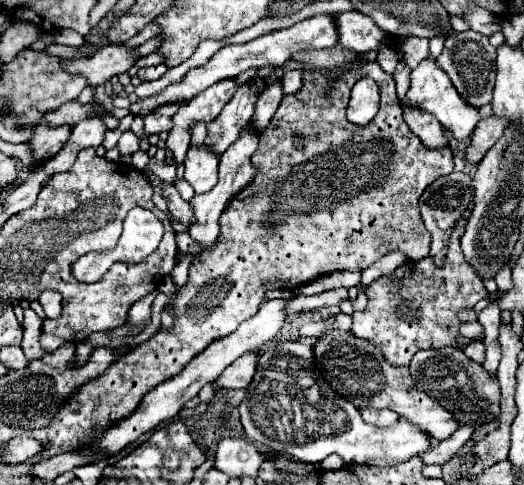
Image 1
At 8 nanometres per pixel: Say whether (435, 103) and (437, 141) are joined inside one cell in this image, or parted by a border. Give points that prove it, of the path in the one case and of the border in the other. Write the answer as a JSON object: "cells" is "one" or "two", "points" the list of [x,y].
{"cells":"two","points":[[404,104],[416,104],[419,108],[432,113],[443,125],[448,135]]}

